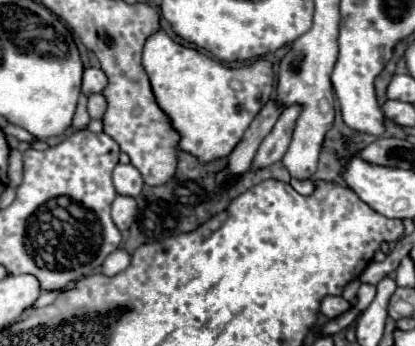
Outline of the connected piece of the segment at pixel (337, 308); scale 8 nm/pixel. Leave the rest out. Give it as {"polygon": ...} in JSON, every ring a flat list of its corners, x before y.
{"polygon":[[328,295,328,297,324,297,324,299,322,299,322,307,320,307,320,311,322,311,328,319,334,319,334,317,342,315,342,313,348,311,348,309,350,309,350,303,348,303,344,297,340,297,340,295]]}

